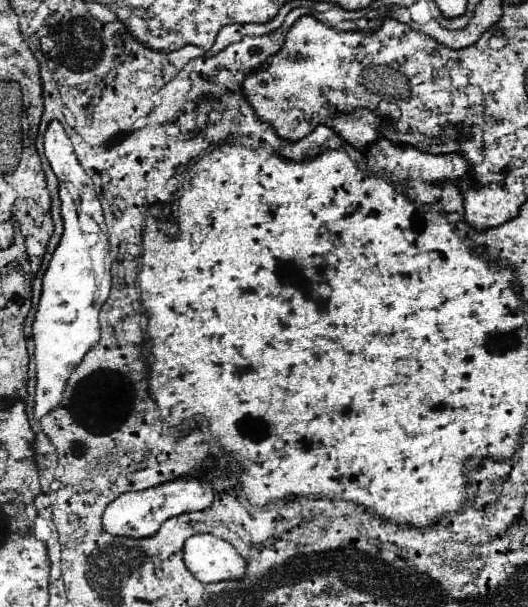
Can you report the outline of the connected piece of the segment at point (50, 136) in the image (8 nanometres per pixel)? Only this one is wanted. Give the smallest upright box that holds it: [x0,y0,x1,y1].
[32,121,110,419]

